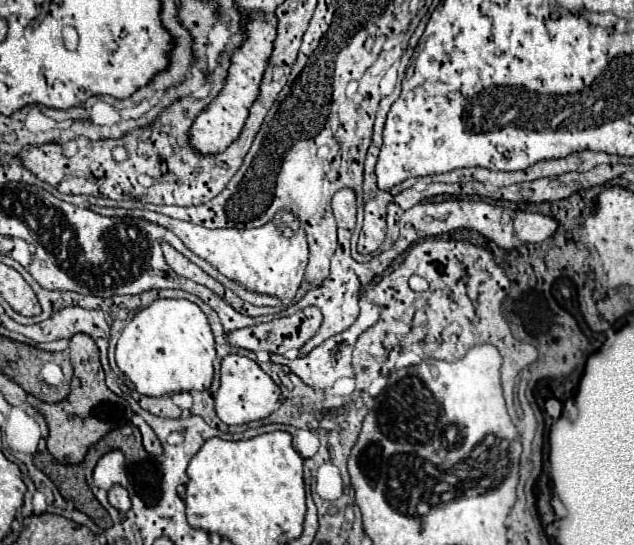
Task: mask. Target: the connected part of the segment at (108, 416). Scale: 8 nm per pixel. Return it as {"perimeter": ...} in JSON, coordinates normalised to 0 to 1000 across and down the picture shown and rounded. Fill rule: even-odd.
{"perimeter":[[[118,613],[112,620],[112,668],[115,668],[115,701],[112,701],[112,723],[106,734],[90,741],[74,741],[58,734],[55,727],[43,727],[43,738],[62,752],[77,782],[77,804],[74,804],[74,826],[80,837],[87,837],[96,851],[125,851],[137,826],[153,815],[169,793],[197,782],[210,756],[203,749],[203,738],[185,723],[178,723],[162,690],[162,675],[156,664],[156,639],[150,635],[147,620],[137,613]]]}

